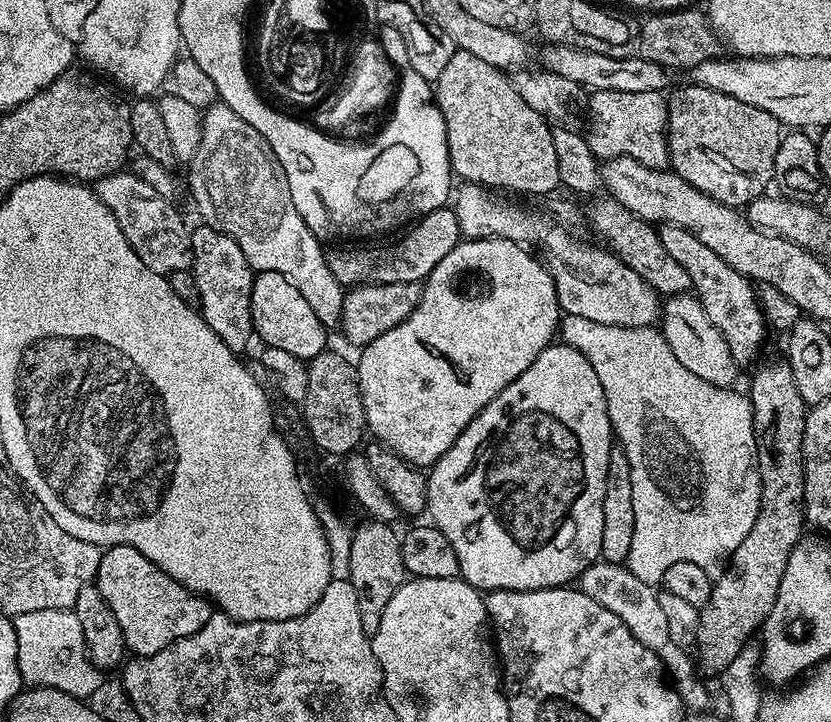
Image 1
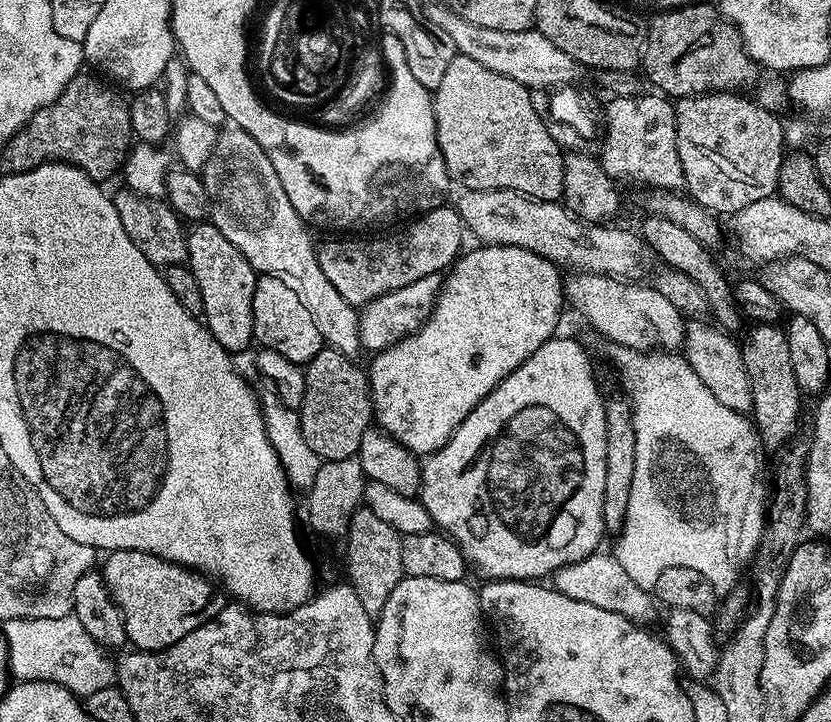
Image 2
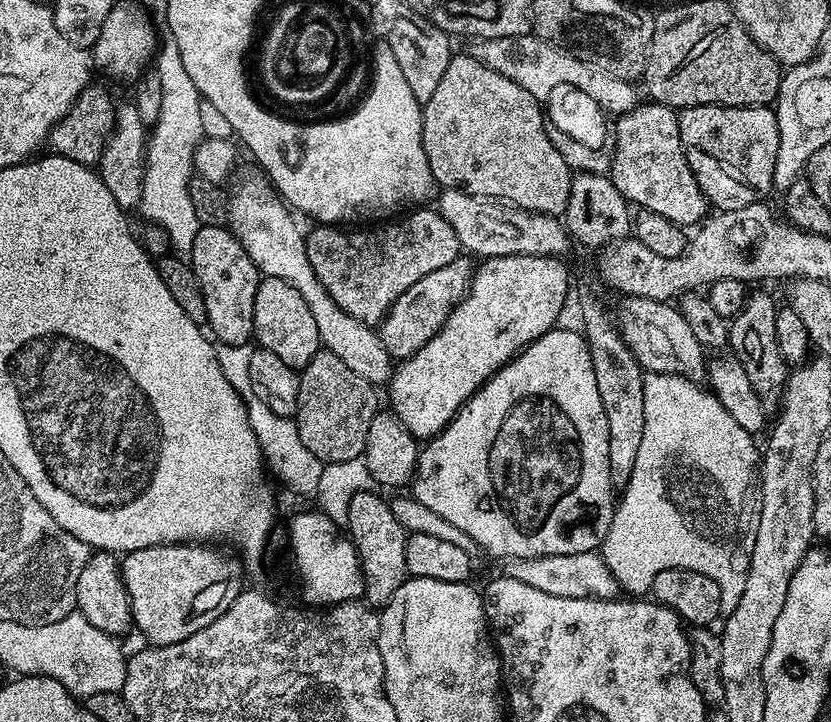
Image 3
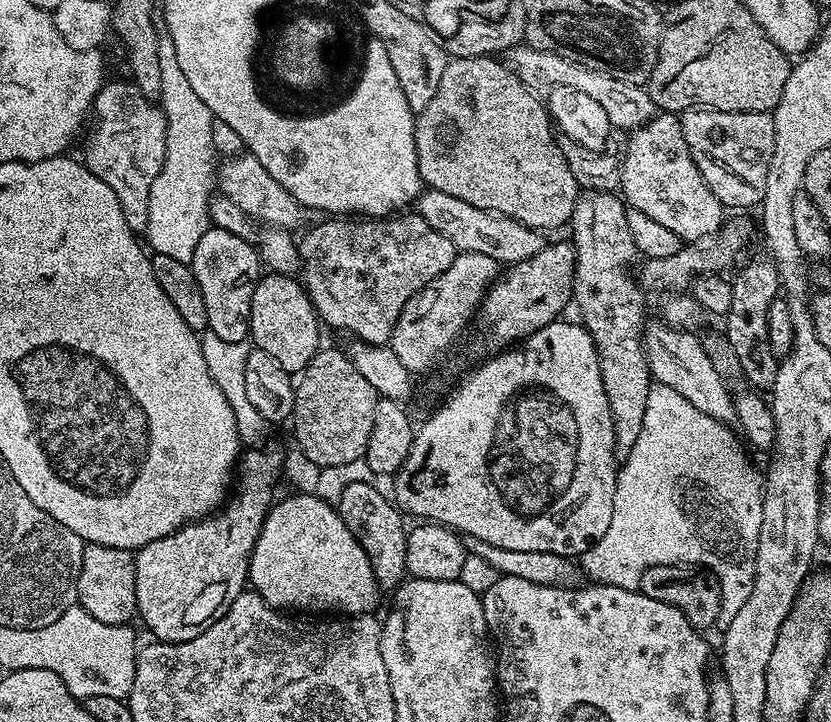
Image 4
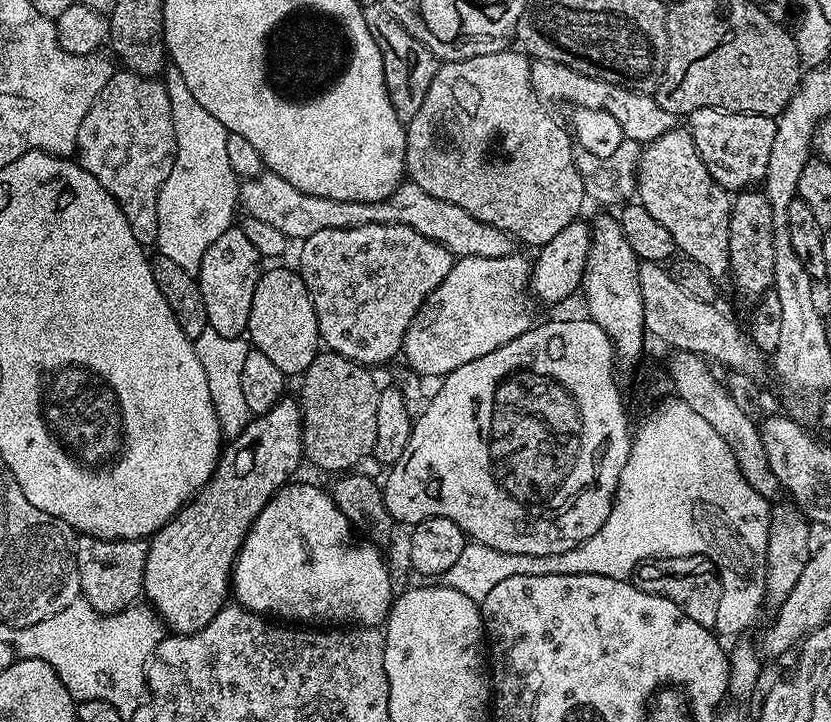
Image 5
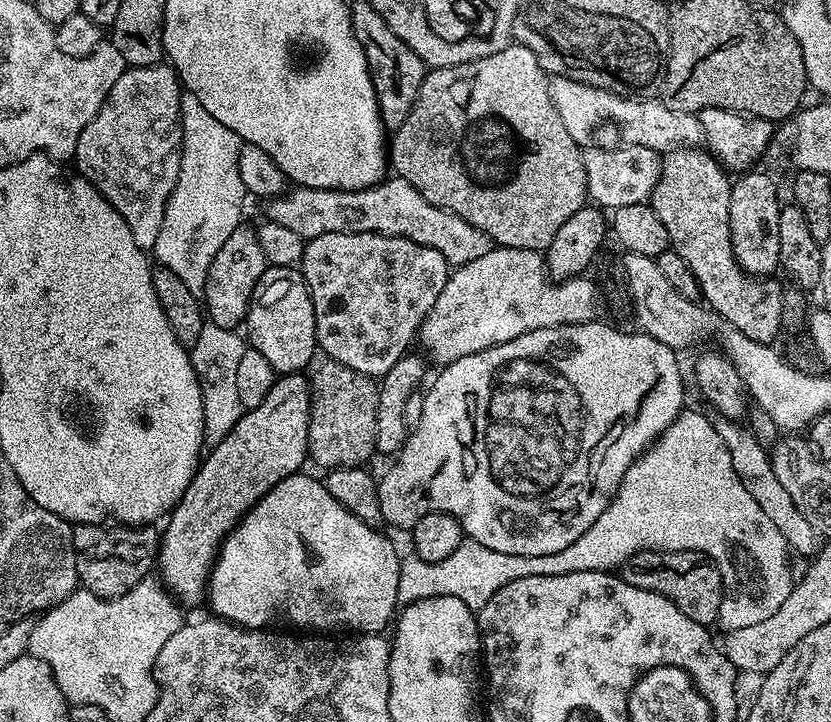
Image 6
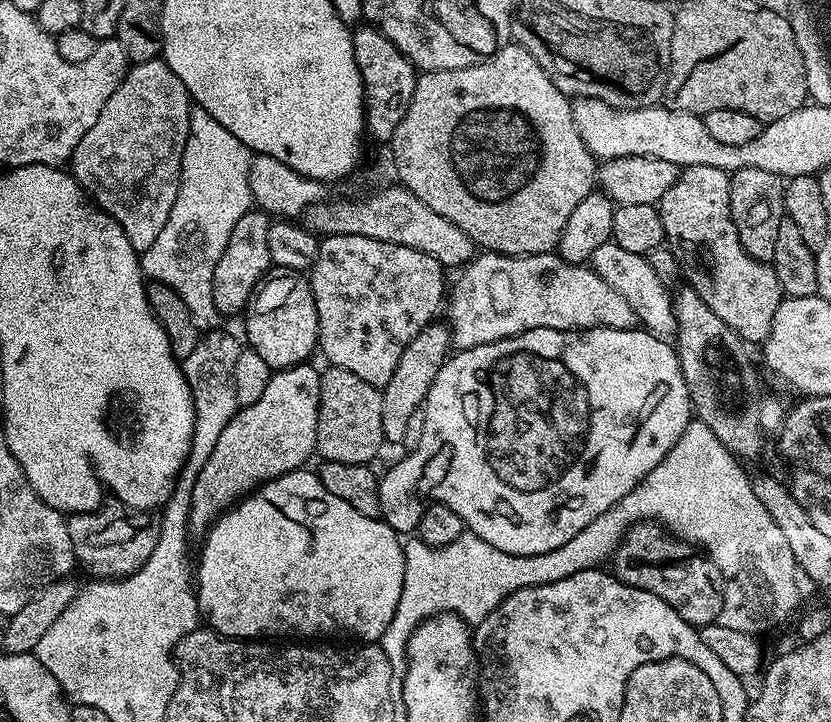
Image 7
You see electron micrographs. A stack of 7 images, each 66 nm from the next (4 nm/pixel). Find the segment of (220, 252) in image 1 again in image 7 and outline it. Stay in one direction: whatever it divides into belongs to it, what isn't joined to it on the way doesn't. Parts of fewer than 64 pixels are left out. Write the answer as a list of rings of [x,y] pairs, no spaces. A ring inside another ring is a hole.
[[[249,210],[246,214],[242,214],[242,218],[238,218],[238,226],[234,226],[230,242],[226,242],[226,250],[222,250],[218,266],[214,266],[214,306],[218,306],[220,313],[243,313],[256,289],[269,275],[273,267],[268,245],[269,223],[268,213],[259,210]]]

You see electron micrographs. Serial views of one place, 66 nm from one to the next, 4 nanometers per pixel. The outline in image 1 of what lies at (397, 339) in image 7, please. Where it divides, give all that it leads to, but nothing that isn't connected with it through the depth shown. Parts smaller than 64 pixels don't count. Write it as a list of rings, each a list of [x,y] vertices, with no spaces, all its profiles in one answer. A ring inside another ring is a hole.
[[[445,206],[425,212],[419,220],[407,229],[401,240],[388,244],[385,248],[336,248],[327,253],[328,265],[336,281],[341,286],[359,286],[362,284],[393,284],[394,282],[410,282],[428,279],[428,275],[454,250],[462,235],[458,218],[452,206]]]

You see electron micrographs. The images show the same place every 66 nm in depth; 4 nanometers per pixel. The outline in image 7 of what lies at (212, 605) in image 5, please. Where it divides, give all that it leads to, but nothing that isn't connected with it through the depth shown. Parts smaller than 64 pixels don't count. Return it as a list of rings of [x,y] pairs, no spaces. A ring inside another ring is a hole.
[[[311,363],[296,364],[292,368],[273,371],[270,382],[266,382],[266,390],[258,402],[243,405],[236,411],[234,418],[226,422],[226,430],[222,430],[218,442],[210,458],[206,458],[206,466],[198,474],[198,482],[194,482],[190,514],[188,515],[188,531],[193,537],[200,538],[212,527],[213,520],[221,512],[233,507],[237,502],[249,496],[266,482],[278,478],[282,474],[299,472],[304,464],[316,452],[316,435],[318,434],[318,410],[320,409],[321,369],[311,368]]]

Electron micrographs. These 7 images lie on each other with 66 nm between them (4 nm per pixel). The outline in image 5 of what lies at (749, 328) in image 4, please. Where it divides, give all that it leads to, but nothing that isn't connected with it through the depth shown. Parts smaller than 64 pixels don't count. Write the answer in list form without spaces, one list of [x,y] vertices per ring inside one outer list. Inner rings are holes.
[[[740,190],[732,200],[728,227],[728,270],[730,281],[744,296],[759,298],[772,288],[774,282],[774,226],[770,202],[763,191]]]

